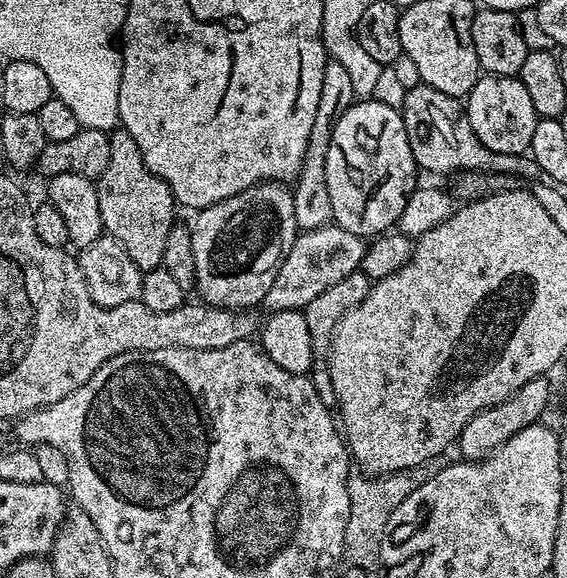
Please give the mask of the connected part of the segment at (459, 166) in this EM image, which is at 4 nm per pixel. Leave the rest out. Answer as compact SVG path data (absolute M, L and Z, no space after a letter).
M421 82L406 92L400 110L404 129L408 133L408 145L412 149L412 157L423 172L450 175L454 171L454 175L461 172L486 173L491 170L494 151L484 146L480 137L476 137L476 133L472 133L472 125L459 100Z

